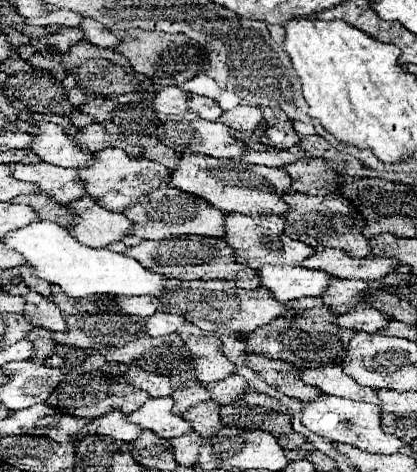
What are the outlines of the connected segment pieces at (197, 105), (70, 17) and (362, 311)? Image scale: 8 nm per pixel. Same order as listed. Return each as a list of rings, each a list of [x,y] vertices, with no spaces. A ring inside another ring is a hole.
[[[190,95],[188,97],[188,107],[190,111],[194,111],[198,117],[208,119],[208,121],[218,121],[222,115],[222,109],[208,97],[202,95]]]
[[[54,9],[44,17],[36,17],[36,19],[26,19],[28,25],[78,25],[78,19],[82,19],[82,15],[66,11],[66,9]]]
[[[358,307],[354,311],[348,311],[344,315],[338,315],[334,319],[334,323],[338,327],[344,329],[354,329],[354,331],[366,331],[366,333],[378,333],[386,323],[388,317],[382,315],[380,311],[372,309],[372,307]]]

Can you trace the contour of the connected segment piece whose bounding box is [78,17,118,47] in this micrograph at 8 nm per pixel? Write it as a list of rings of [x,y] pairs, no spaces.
[[[84,17],[78,25],[84,33],[84,41],[96,45],[96,47],[114,47],[114,43],[118,43],[118,37],[110,31],[106,31],[102,25],[98,25],[94,19]]]

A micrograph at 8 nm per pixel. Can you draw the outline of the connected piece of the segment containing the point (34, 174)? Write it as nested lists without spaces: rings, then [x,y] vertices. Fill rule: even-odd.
[[[16,163],[12,169],[12,177],[36,185],[42,193],[46,193],[50,199],[62,205],[84,197],[76,169],[56,167],[50,163],[34,163],[34,165]]]

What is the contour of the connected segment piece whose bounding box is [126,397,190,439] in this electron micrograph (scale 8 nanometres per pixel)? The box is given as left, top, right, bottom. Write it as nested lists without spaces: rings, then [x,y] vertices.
[[[170,397],[148,399],[142,407],[126,415],[126,419],[142,429],[154,431],[158,437],[164,437],[164,439],[172,439],[190,431],[190,423],[186,423],[186,419],[182,419],[180,415],[172,413]]]

